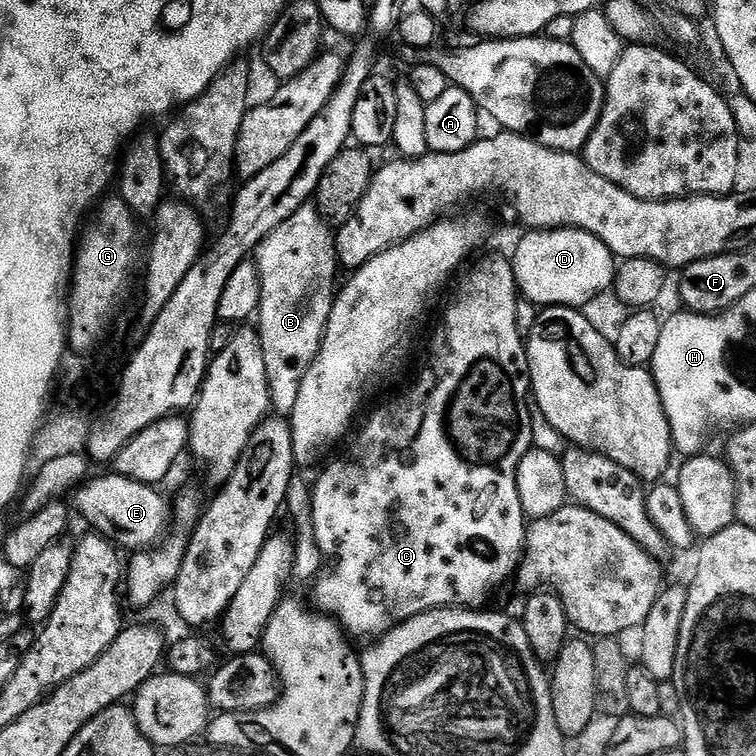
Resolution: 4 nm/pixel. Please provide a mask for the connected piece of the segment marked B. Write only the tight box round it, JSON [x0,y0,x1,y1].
[254,206,338,417]

